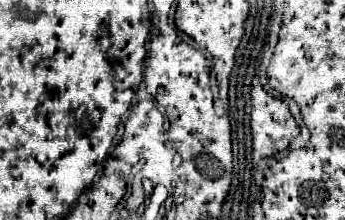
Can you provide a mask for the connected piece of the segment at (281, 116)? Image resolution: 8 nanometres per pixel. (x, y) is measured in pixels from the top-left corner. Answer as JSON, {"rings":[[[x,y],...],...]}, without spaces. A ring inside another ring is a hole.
{"rings":[[[253,80],[251,84],[251,134],[253,134],[253,158],[259,162],[283,152],[299,126],[291,116],[289,104],[267,88]]]}

